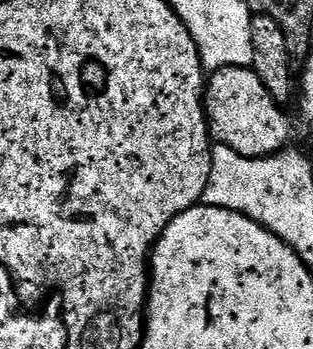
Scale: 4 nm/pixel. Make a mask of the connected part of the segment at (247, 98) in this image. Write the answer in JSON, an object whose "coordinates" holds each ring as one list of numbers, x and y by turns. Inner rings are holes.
{"coordinates":[[219,68,207,79,204,89,206,123,218,144,252,158,272,156,283,151,283,109,268,94,264,82,250,68]]}

